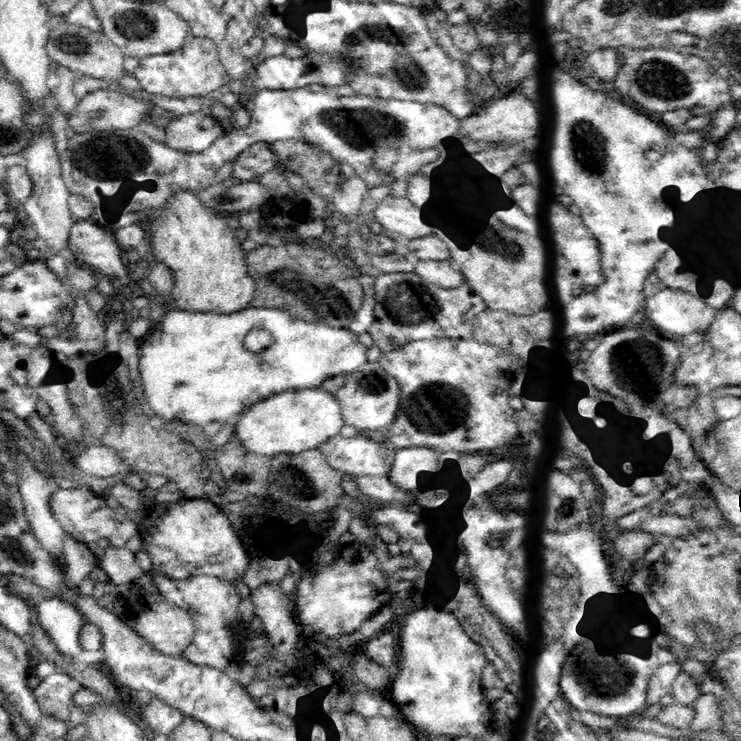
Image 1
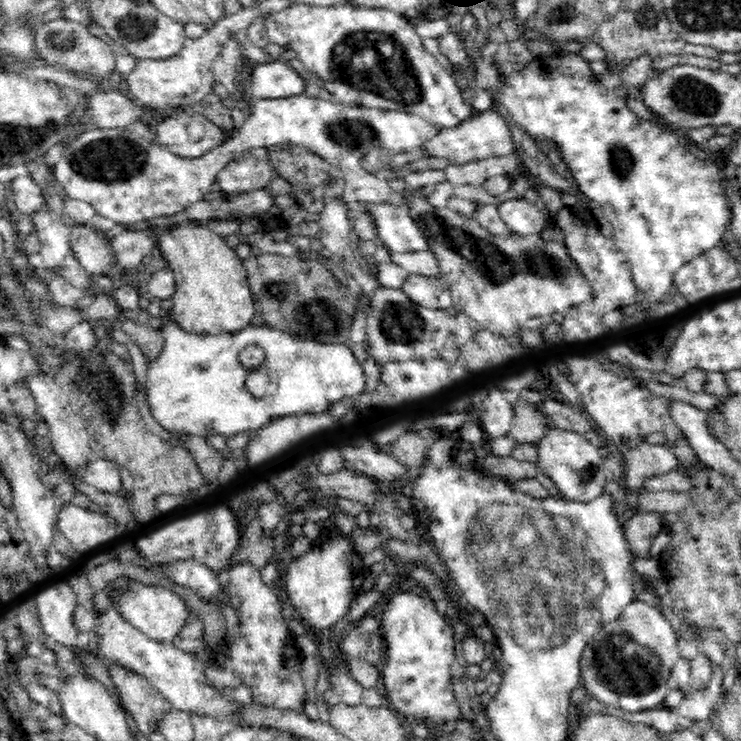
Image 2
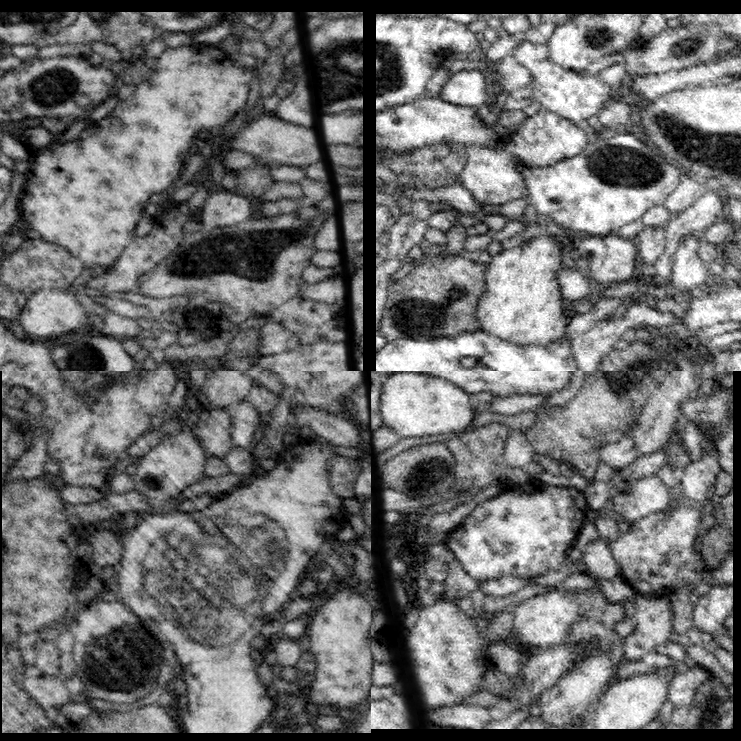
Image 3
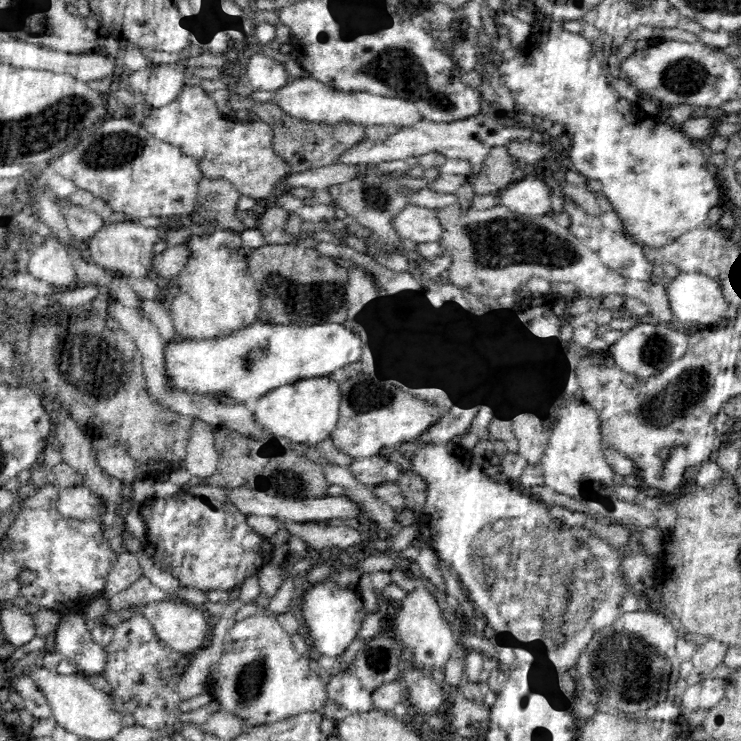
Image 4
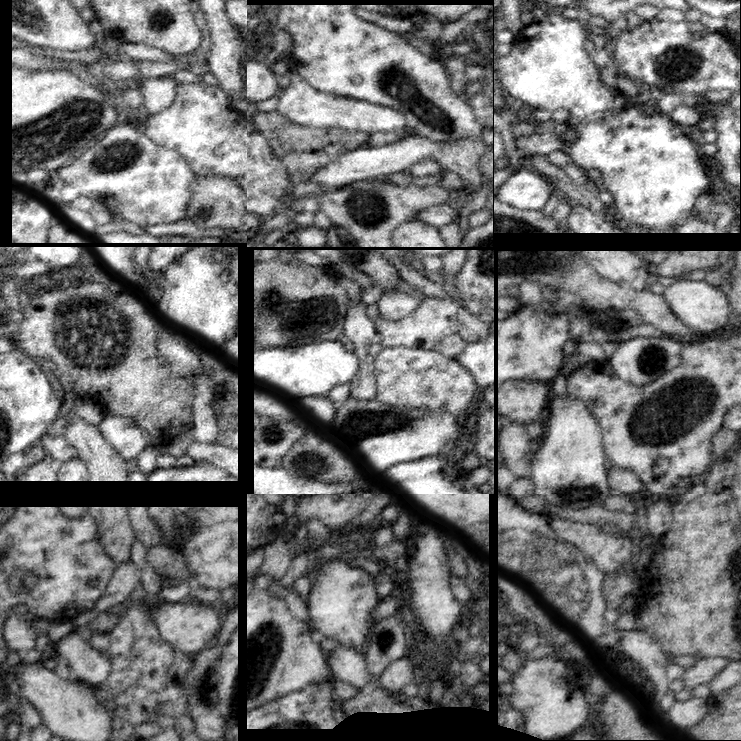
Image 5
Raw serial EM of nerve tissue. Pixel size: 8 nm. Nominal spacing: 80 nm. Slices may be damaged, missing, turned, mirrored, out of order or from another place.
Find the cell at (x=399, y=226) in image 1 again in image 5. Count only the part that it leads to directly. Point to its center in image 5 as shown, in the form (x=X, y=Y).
(x=417, y=239)

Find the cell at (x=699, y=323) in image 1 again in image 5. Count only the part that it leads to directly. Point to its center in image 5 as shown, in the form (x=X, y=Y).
(x=702, y=307)

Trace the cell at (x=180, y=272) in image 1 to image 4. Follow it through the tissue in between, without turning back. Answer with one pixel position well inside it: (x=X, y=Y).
(x=217, y=296)

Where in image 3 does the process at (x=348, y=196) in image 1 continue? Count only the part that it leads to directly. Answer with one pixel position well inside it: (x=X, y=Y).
(x=405, y=231)

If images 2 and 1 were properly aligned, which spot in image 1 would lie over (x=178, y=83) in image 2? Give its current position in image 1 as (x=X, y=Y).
(x=183, y=78)

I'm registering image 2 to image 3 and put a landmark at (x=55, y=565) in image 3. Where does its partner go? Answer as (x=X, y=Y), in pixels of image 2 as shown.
(x=687, y=560)

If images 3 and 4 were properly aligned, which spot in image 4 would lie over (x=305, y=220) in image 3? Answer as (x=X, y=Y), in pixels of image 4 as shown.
(x=441, y=211)

